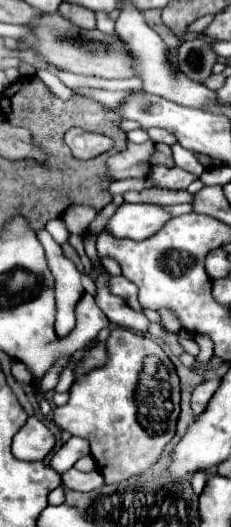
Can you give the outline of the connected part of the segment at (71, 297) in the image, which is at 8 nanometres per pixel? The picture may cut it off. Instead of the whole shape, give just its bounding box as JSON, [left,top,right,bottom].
[37,229,85,337]

